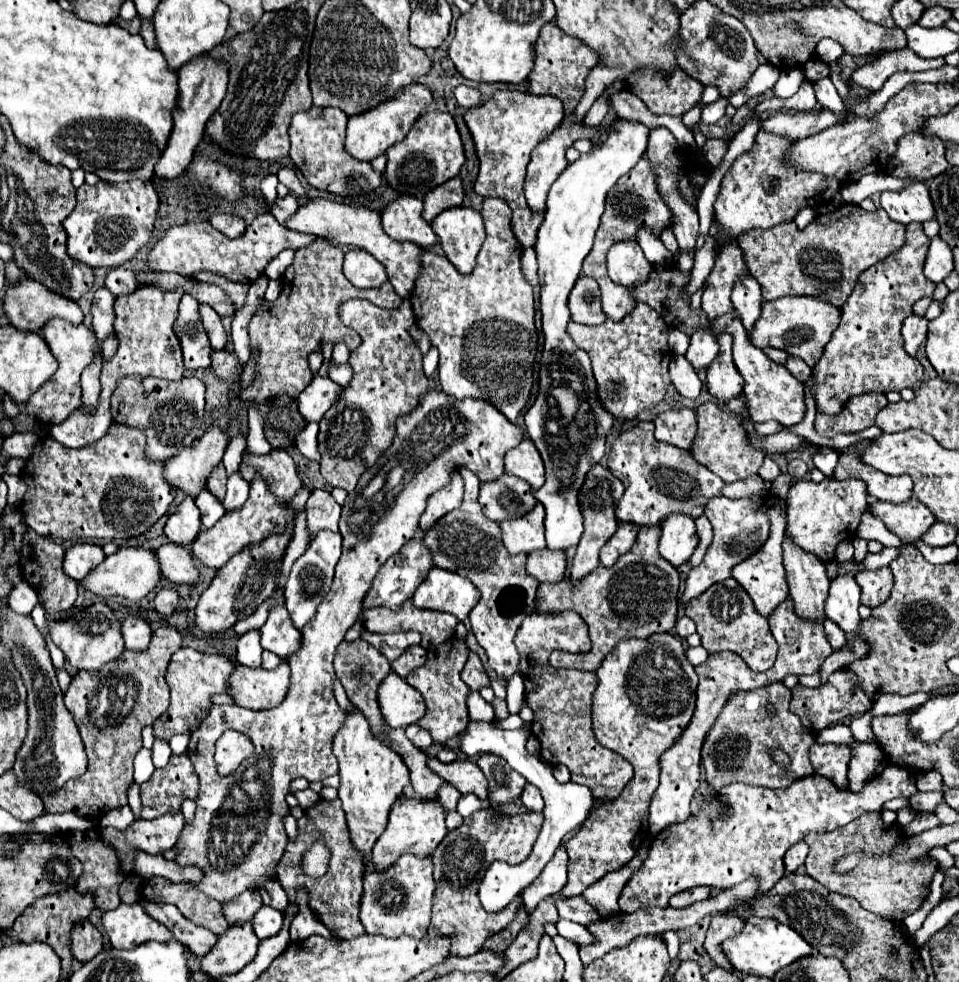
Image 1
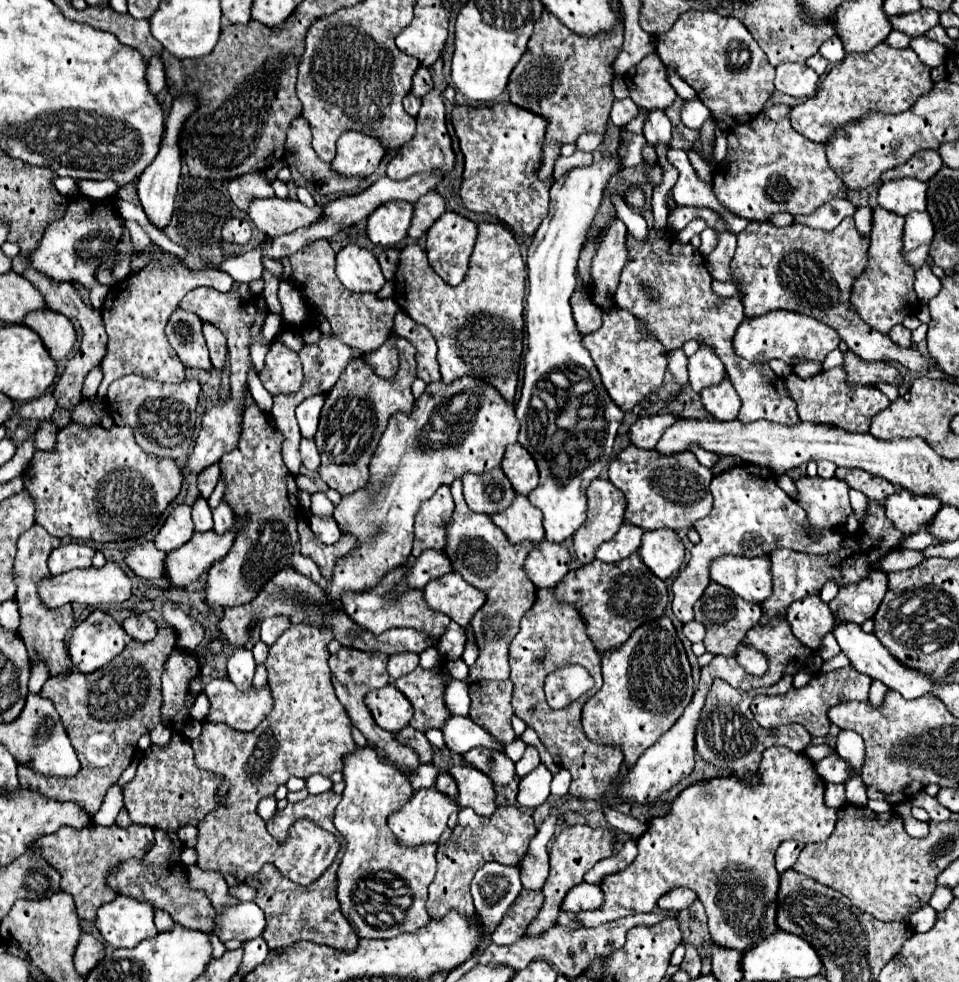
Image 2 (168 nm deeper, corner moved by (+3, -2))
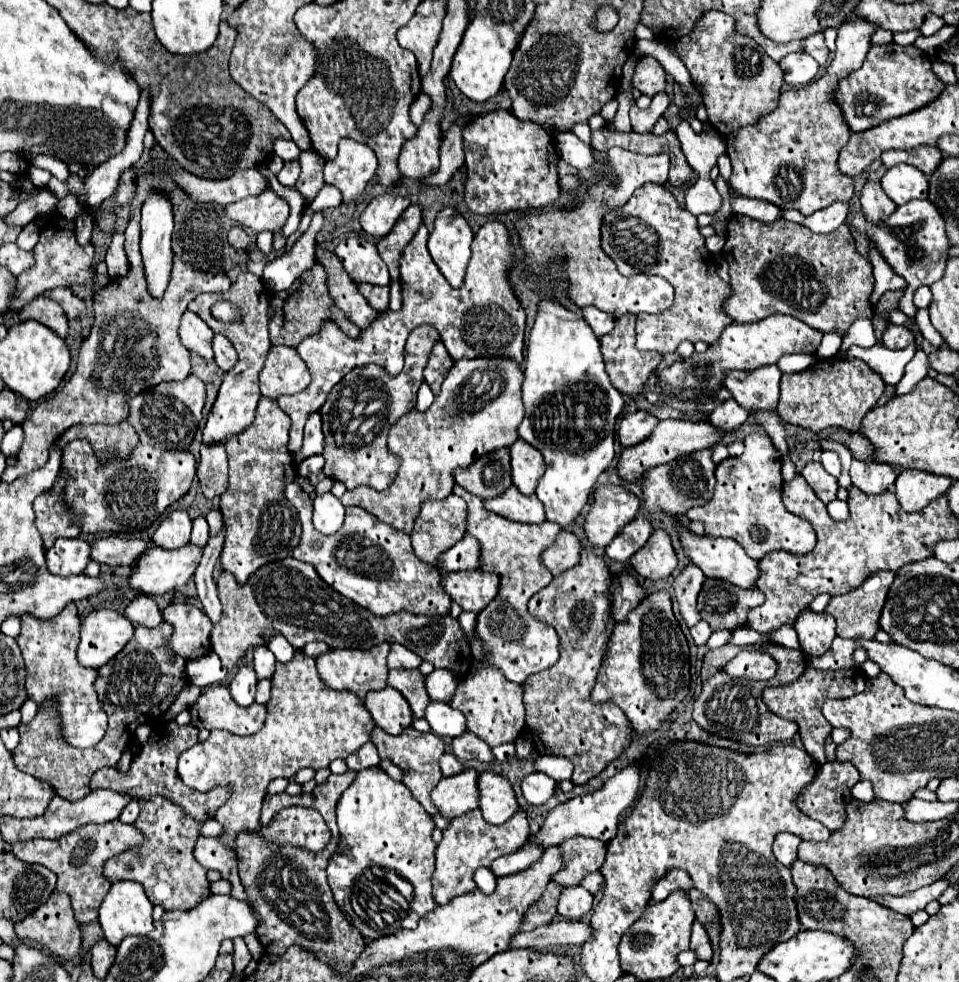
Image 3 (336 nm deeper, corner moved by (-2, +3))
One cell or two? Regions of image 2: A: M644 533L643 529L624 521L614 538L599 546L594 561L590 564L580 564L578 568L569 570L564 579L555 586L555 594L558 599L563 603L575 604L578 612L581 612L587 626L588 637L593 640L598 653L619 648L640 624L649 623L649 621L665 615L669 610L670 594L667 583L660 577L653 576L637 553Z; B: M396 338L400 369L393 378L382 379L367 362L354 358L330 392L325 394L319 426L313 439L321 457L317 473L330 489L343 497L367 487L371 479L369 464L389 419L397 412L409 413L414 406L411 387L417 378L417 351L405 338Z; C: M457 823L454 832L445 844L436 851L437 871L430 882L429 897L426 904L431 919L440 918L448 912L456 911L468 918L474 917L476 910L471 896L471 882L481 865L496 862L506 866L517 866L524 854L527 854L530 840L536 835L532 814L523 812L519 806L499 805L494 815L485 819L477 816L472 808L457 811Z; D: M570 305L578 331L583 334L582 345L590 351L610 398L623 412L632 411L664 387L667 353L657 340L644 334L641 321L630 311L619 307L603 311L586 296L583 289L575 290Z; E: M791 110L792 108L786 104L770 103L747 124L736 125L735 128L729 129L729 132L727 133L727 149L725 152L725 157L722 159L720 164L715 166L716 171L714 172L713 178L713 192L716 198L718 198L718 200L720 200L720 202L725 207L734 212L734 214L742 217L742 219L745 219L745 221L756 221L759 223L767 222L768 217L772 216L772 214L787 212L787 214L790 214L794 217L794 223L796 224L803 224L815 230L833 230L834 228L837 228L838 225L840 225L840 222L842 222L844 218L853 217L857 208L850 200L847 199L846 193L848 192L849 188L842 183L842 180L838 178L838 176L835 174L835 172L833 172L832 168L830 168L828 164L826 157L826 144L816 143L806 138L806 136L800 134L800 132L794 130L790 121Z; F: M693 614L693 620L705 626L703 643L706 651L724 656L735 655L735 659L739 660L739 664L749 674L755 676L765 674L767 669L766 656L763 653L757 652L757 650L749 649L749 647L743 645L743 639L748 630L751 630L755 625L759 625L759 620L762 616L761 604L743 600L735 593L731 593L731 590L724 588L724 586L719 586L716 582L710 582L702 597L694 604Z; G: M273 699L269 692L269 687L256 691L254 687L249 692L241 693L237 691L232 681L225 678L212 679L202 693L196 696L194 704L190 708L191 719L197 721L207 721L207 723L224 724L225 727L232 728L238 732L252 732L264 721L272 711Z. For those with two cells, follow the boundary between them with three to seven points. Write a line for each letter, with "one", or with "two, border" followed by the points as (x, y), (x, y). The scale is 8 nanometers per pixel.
A: two, border (636, 553), (612, 562), (595, 559)
B: one
C: one
D: two, border (603, 311), (601, 313), (601, 325), (592, 333), (583, 335)
E: two, border (846, 199), (830, 199), (810, 214), (798, 214), (794, 217)
F: one
G: two, border (202, 691), (209, 702), (209, 708), (204, 717), (205, 720)

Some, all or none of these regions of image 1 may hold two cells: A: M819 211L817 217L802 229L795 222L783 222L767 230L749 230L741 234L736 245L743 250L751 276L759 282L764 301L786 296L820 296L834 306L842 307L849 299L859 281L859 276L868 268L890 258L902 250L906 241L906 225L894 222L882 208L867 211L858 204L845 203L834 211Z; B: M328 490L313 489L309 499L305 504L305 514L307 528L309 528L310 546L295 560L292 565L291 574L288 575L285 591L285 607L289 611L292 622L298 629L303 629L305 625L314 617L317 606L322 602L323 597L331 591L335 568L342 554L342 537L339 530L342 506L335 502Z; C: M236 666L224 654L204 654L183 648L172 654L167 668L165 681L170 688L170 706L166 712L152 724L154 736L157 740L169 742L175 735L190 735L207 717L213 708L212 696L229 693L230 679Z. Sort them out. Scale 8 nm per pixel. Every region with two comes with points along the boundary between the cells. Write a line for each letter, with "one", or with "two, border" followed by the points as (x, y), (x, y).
A: one
B: two, border (339, 532), (323, 529), (310, 543)
C: one

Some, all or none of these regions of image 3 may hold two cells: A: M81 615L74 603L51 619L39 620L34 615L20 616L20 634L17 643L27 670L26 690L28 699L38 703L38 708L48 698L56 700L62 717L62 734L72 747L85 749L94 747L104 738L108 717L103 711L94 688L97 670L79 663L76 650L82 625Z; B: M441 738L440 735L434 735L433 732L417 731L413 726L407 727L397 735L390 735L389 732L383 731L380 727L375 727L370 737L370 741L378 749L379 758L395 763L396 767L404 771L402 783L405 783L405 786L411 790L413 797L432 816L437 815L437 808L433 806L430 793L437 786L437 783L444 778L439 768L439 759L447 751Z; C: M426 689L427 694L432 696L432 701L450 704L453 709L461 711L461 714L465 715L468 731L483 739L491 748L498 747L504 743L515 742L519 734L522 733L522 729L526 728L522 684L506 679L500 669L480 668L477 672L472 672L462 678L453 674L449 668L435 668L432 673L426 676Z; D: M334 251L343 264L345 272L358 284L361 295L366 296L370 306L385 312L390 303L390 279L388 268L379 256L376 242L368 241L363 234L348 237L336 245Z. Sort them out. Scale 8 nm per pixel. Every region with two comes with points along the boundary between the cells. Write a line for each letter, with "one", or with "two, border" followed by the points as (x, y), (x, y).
A: one
B: one
C: two, border (462, 678), (455, 691), (450, 703)
D: two, border (358, 284), (360, 282), (368, 282), (371, 284), (387, 285)

